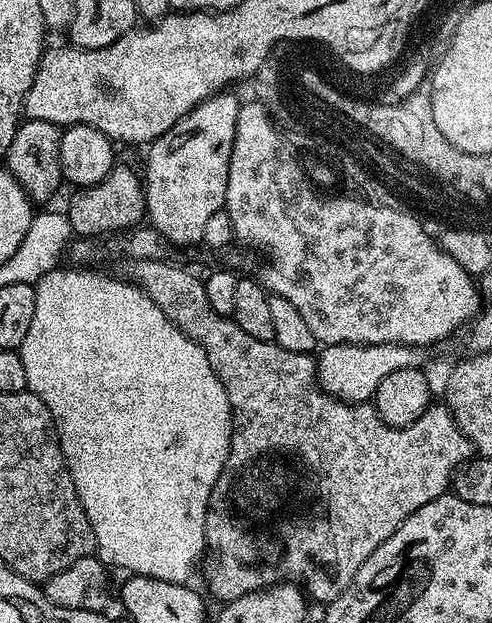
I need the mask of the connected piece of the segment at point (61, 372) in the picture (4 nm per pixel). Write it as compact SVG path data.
M58 267L47 271L35 284L35 315L27 330L27 339L23 339L19 350L23 368L27 371L28 392L39 395L39 399L43 399L43 403L47 403L51 411L53 423L57 427L57 440L61 442L65 456L65 466L71 471L77 498L83 511L87 511L87 519L95 535L95 556L107 567L118 565L121 569L129 569L125 571L138 577L154 577L171 583L188 582L201 552L206 552L207 549L205 520L211 491L229 458L233 438L233 412L227 391L223 383L219 383L219 375L215 375L203 347L199 347L186 333L176 329L167 315L163 315L163 311L155 307L152 299L138 285L128 279L120 281L117 277L108 277L105 273L88 273L88 268L85 267L70 268Z

